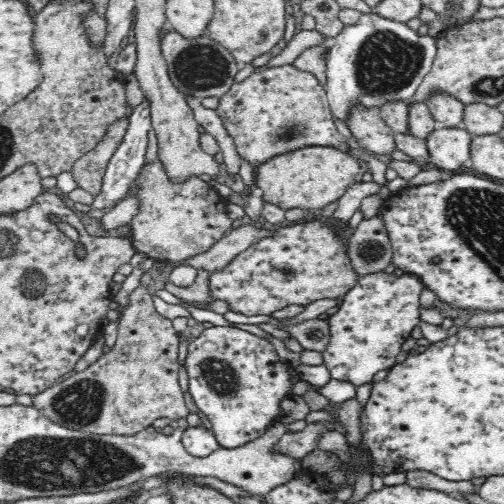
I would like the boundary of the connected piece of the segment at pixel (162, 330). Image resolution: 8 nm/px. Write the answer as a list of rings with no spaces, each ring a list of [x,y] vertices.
[[[145,287],[135,288],[119,311],[117,339],[109,351],[102,352],[84,370],[70,372],[50,388],[31,395],[32,404],[46,418],[70,430],[130,436],[152,426],[157,418],[176,420],[187,416],[184,391],[178,383],[178,333],[172,327],[172,321],[154,309],[152,297]]]

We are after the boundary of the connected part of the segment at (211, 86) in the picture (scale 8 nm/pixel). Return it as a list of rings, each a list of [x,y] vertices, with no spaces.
[[[168,28],[166,33],[161,40],[162,55],[166,59],[169,77],[182,94],[194,95],[194,98],[203,99],[208,96],[221,97],[230,90],[241,64],[234,60],[226,48],[210,40],[206,34],[202,37],[188,39],[172,28]]]

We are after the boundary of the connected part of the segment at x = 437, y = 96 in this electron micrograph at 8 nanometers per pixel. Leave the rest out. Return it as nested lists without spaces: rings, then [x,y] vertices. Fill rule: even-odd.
[[[434,90],[424,100],[433,120],[439,127],[454,126],[463,128],[464,104],[455,96],[441,90]]]

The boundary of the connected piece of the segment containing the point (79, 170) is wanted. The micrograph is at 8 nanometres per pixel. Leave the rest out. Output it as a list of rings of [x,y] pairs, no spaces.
[[[120,120],[108,127],[106,136],[94,147],[79,158],[71,168],[71,173],[77,185],[87,190],[93,199],[101,192],[102,176],[106,172],[106,164],[112,158],[114,150],[124,138],[124,132],[128,128],[129,120]]]

